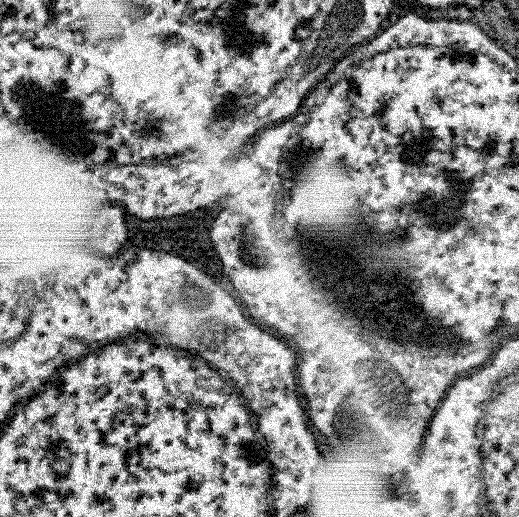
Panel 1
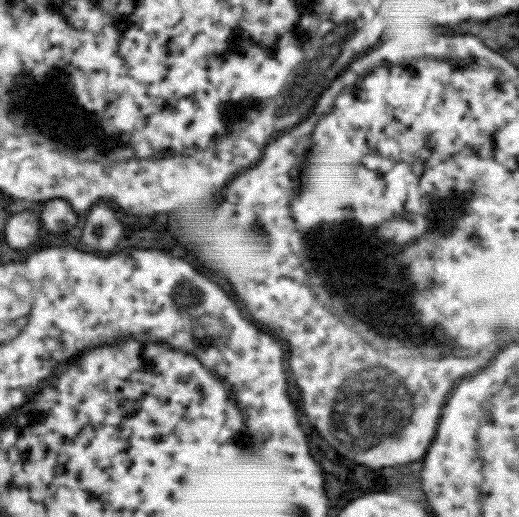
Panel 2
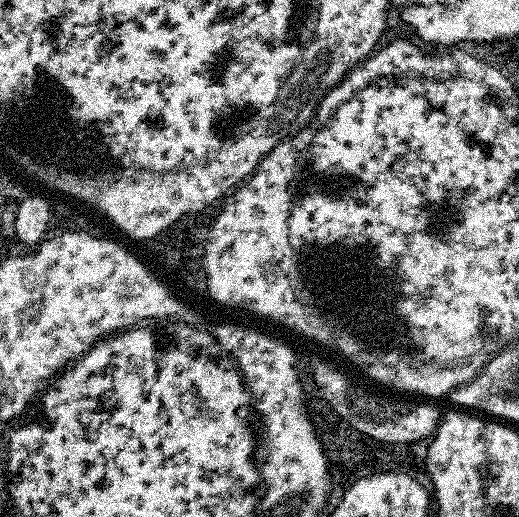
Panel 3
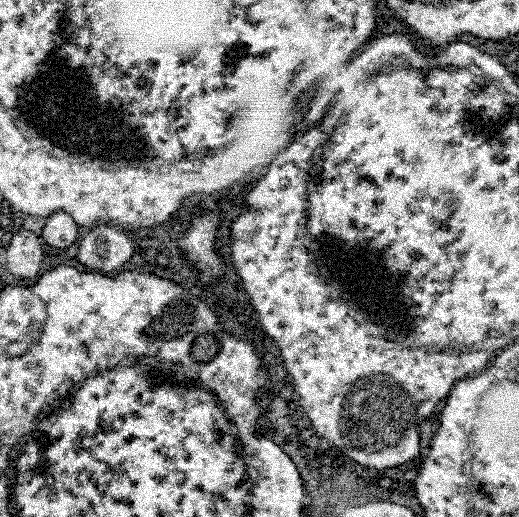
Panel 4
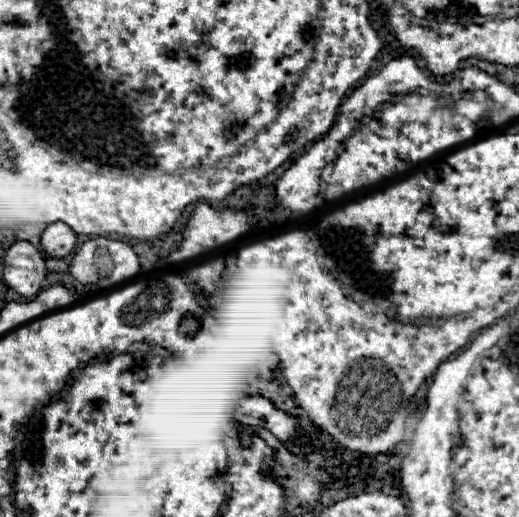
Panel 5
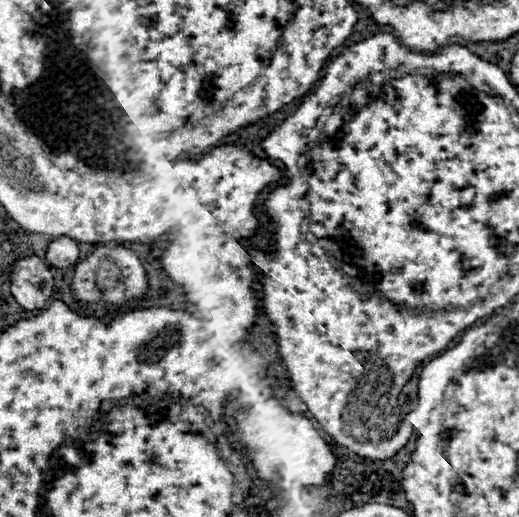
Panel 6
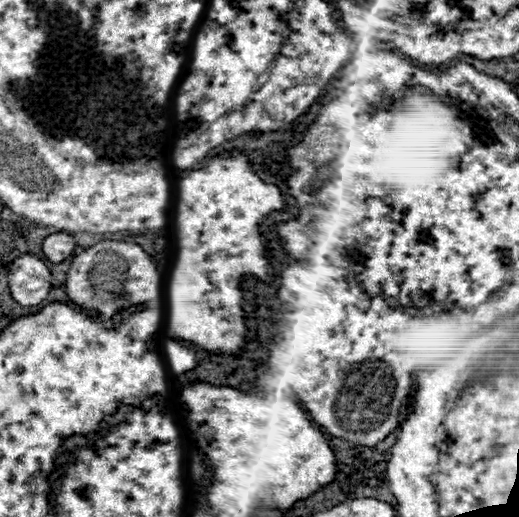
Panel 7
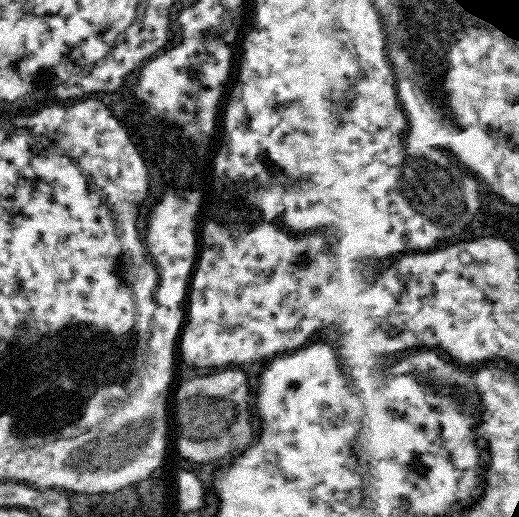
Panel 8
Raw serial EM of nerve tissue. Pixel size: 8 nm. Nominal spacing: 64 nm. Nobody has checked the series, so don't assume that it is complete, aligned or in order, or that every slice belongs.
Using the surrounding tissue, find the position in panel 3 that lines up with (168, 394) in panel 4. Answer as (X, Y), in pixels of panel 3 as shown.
(177, 364)

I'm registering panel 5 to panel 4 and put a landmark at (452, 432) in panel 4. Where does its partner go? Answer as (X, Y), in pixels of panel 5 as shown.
(442, 416)

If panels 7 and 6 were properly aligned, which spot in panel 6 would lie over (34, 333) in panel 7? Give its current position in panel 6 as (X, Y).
(37, 343)

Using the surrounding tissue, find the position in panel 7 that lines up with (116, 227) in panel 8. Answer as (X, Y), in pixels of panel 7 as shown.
(226, 109)

